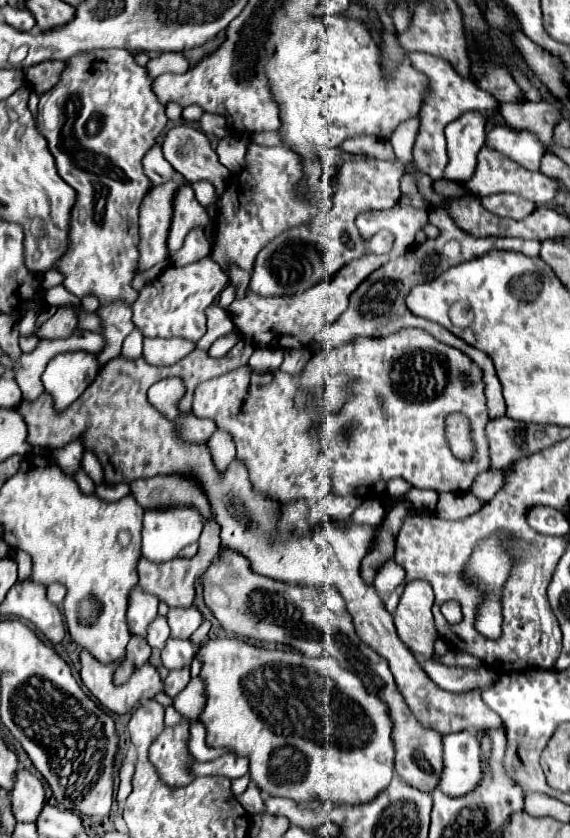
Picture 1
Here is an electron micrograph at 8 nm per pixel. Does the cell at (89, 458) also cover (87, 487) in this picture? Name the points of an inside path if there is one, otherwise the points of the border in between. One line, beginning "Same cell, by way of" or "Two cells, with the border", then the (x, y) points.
Two cells, with the border (81, 468), (84, 469), (84, 471), (92, 478), (92, 481), (94, 481), (95, 485)

